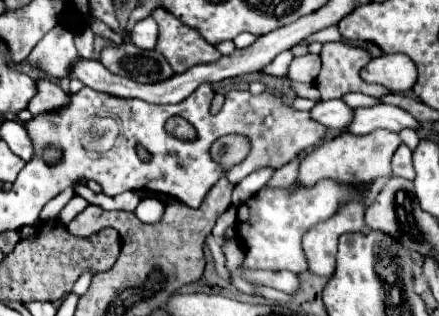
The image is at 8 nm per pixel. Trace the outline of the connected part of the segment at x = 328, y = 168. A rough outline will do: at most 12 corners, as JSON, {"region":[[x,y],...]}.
{"region":[[388,129],[342,133],[302,157],[298,183],[320,179],[362,185],[390,175],[402,139]]}

